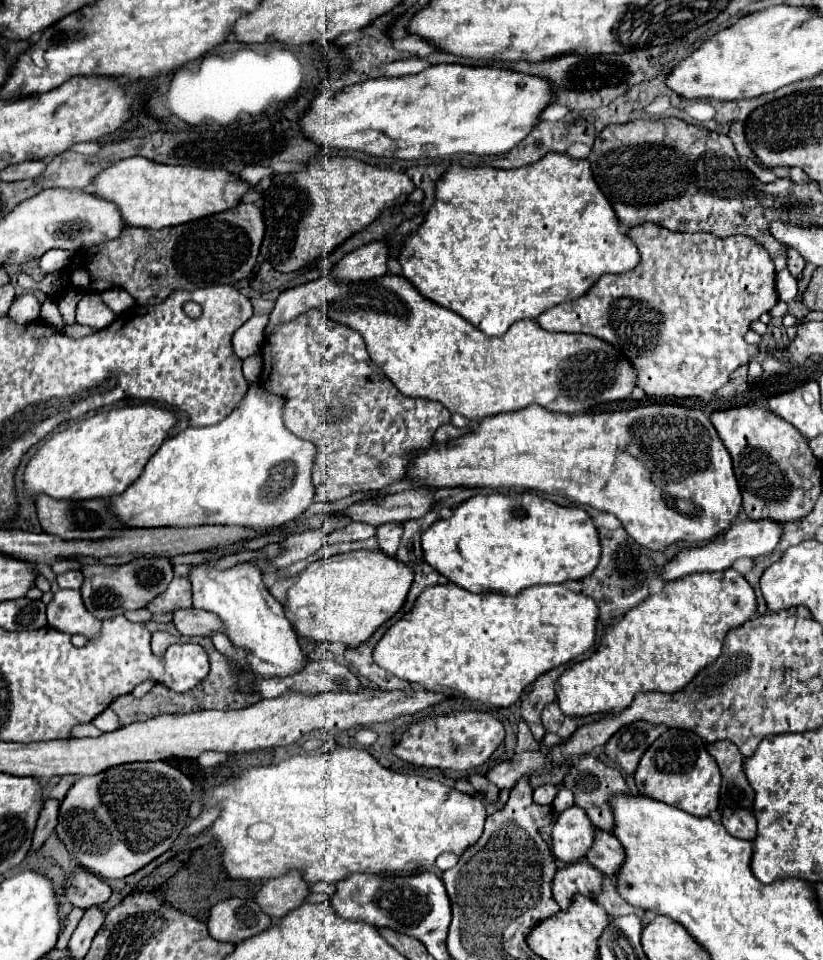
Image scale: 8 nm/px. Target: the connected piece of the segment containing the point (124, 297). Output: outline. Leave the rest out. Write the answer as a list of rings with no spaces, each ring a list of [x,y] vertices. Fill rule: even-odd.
[[[112,288],[102,292],[102,300],[114,314],[122,314],[130,306],[134,306],[134,298],[124,290],[124,288]]]

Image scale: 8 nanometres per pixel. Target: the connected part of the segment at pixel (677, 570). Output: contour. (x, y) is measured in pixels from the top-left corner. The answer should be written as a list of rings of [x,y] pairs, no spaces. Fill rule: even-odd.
[[[746,520],[742,524],[734,524],[726,534],[724,534],[724,540],[714,540],[706,546],[700,546],[700,548],[686,548],[678,554],[678,558],[674,558],[672,562],[668,562],[664,566],[664,574],[662,578],[666,580],[676,580],[676,578],[682,578],[686,574],[692,574],[692,572],[720,572],[720,570],[728,570],[732,566],[734,560],[738,558],[756,558],[756,556],[764,556],[764,554],[770,554],[776,544],[780,542],[780,536],[782,536],[782,524],[774,522],[774,520]]]

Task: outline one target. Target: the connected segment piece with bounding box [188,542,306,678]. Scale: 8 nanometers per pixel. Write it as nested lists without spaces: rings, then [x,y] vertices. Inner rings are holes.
[[[240,542],[218,546],[210,550],[210,558],[202,564],[196,564],[188,580],[192,584],[192,606],[214,612],[224,622],[224,634],[232,640],[234,646],[246,648],[250,652],[248,656],[248,670],[254,672],[260,678],[272,678],[272,676],[288,676],[304,670],[304,654],[298,644],[298,636],[292,630],[288,618],[284,616],[284,606],[278,604],[270,592],[266,590],[262,582],[260,570],[250,564],[234,564],[226,570],[214,570],[212,564],[232,552],[236,552]]]

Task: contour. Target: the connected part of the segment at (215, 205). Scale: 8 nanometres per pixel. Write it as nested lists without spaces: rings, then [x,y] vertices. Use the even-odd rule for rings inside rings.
[[[140,156],[112,164],[98,174],[94,186],[96,196],[118,204],[122,218],[128,226],[154,230],[186,224],[204,216],[230,210],[238,206],[242,202],[242,196],[250,190],[248,182],[226,170],[206,170],[198,166],[166,166]]]

